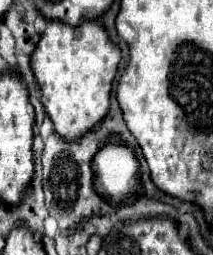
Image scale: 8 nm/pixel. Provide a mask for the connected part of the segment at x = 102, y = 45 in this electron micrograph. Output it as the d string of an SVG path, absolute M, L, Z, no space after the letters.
M48 21L32 53L32 69L42 91L42 105L60 137L80 139L80 135L86 135L106 117L118 61L118 45L110 41L104 27L96 21L84 21L78 27L70 27L62 21Z

